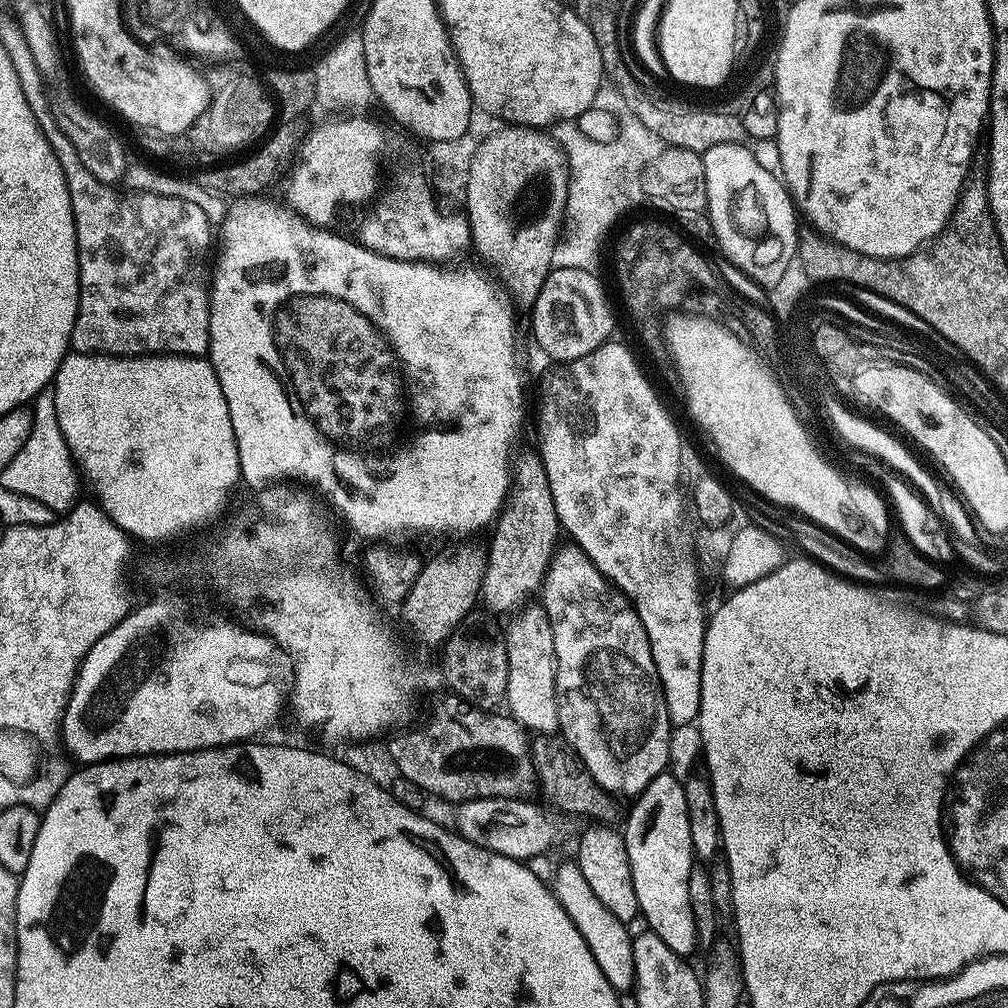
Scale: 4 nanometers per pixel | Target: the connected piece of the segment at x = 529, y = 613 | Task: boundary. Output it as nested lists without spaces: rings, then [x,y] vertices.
[[[525,603],[520,613],[508,624],[508,629],[503,629],[502,641],[508,659],[508,688],[506,695],[507,711],[513,720],[523,724],[525,729],[532,734],[552,734],[560,727],[558,722],[558,702],[556,701],[556,659],[554,658],[554,634],[552,623],[546,614],[543,603]]]

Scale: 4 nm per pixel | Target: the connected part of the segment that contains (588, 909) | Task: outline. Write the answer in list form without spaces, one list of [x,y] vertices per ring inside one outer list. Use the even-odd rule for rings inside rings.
[[[575,862],[557,863],[550,887],[557,902],[562,906],[562,910],[570,914],[570,922],[578,926],[578,934],[582,934],[586,946],[590,946],[590,954],[594,954],[594,962],[598,962],[598,970],[606,974],[606,982],[610,982],[610,986],[618,994],[631,993],[636,987],[636,974],[632,945],[633,933],[628,932],[629,925],[623,920],[614,918],[614,914],[610,914],[606,906],[602,906],[602,901],[596,897],[594,890],[590,890],[586,878],[582,878],[580,865]]]

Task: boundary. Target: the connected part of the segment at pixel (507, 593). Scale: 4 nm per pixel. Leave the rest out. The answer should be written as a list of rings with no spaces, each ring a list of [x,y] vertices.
[[[539,451],[520,452],[517,456],[515,453],[511,457],[510,487],[492,530],[492,544],[487,545],[488,565],[480,592],[483,603],[488,603],[487,607],[498,614],[508,611],[518,601],[521,603],[524,596],[543,585],[544,571],[558,542],[556,535],[562,532]]]

